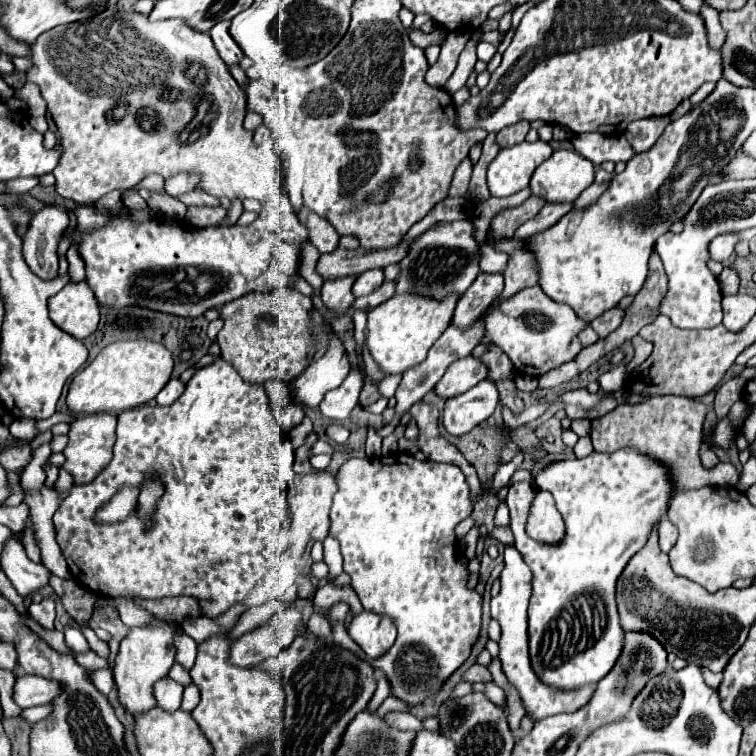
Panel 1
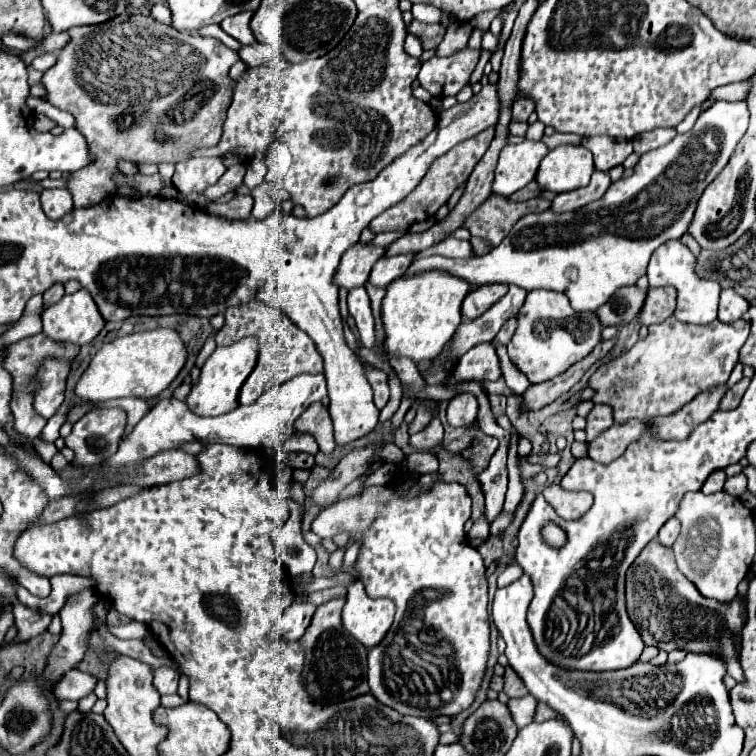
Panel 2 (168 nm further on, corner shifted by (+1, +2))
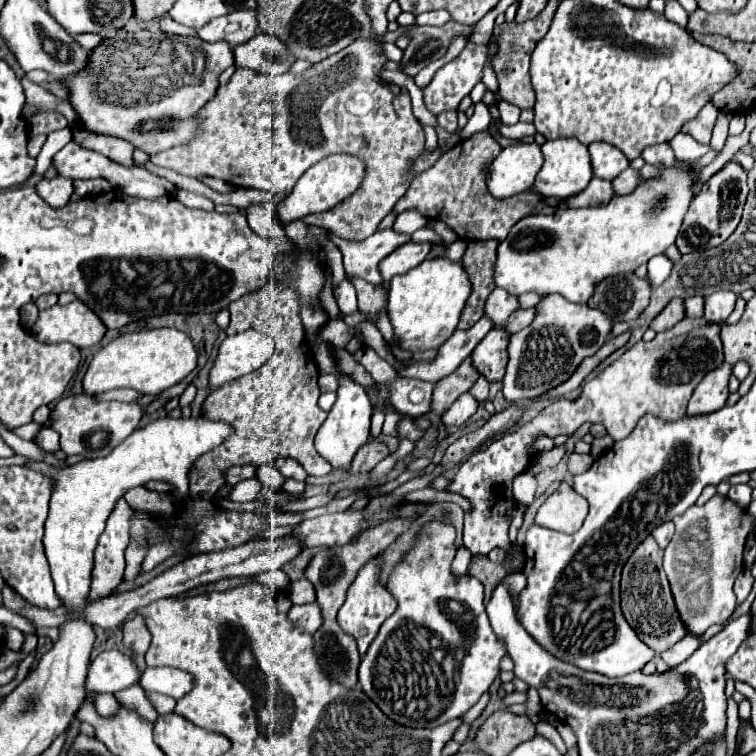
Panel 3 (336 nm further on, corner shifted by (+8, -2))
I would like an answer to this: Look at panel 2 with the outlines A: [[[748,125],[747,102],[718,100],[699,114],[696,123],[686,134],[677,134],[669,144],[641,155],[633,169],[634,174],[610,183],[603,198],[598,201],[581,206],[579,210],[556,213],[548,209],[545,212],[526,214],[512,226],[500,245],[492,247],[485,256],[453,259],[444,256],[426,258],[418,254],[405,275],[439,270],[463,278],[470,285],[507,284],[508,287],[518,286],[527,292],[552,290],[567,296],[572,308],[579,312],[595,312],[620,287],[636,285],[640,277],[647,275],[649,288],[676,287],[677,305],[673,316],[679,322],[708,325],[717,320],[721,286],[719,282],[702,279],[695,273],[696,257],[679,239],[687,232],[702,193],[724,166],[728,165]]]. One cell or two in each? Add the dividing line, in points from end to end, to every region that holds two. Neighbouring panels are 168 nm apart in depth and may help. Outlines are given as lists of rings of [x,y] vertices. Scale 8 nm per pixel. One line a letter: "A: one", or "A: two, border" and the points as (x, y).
A: two, border (678, 239), (674, 238), (665, 241), (651, 254), (646, 267), (647, 274)

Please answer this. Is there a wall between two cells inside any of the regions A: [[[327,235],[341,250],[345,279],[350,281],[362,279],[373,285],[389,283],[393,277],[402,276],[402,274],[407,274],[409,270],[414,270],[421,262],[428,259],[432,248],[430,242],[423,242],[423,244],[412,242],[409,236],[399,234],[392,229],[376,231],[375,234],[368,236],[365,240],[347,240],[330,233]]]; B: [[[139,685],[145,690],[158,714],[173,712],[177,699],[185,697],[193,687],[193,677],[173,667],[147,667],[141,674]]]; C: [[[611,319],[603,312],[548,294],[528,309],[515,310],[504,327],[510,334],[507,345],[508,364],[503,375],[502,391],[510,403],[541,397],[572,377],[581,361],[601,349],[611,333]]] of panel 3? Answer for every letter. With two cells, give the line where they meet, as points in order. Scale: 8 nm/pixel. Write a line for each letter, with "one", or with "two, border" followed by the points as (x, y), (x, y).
A: two, border (409, 241), (393, 249), (377, 265), (382, 282)
B: two, border (148, 693), (165, 694), (176, 699)
C: two, border (534, 307), (535, 316), (530, 322), (523, 329), (510, 335)

